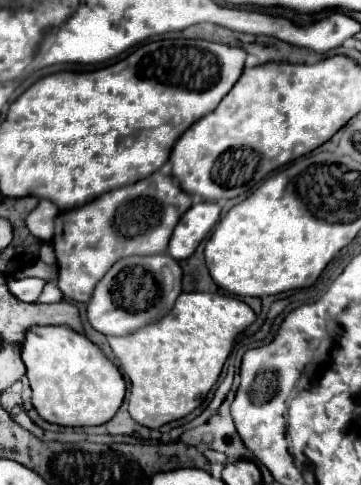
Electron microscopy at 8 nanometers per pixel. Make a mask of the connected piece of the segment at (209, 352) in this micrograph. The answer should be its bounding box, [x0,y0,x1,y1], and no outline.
[108,292,256,428]

